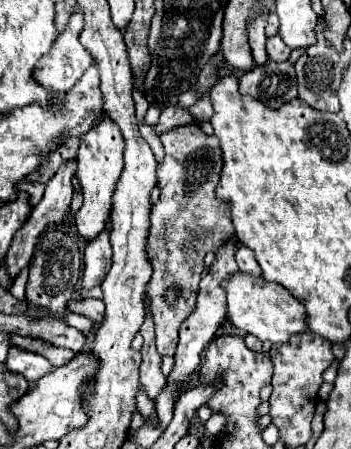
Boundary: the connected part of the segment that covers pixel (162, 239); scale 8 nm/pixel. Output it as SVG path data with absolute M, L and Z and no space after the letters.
M184 124L160 134L166 156L158 166L158 182L162 188L160 200L152 208L148 250L152 258L152 280L148 298L156 324L156 348L160 354L174 354L178 344L178 328L194 310L194 296L200 282L204 254L214 252L218 244L234 234L230 204L216 198L216 186L222 170L220 140L204 134L200 124Z

